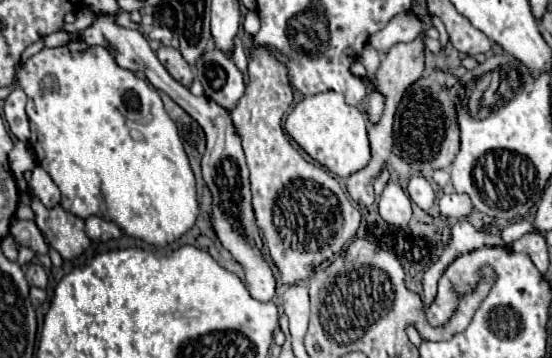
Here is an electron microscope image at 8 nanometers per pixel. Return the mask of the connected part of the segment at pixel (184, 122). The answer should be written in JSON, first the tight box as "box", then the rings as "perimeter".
{"box":[161,92,205,186],"perimeter":[[[165,92],[161,94],[163,98],[163,104],[167,108],[167,114],[175,120],[177,128],[179,128],[179,136],[183,140],[183,146],[185,146],[185,152],[189,156],[189,162],[191,162],[191,168],[193,168],[193,174],[201,186],[201,156],[205,152],[205,134],[201,130],[201,126],[183,110],[179,108]]]}

